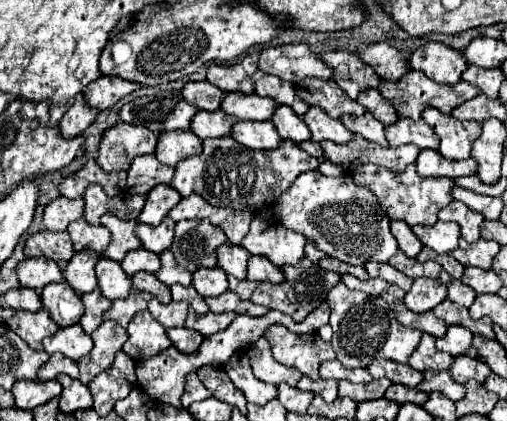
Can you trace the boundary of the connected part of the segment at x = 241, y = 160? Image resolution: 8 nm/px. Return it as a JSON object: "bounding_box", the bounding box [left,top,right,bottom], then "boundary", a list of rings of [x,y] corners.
{"bounding_box":[170,136,318,212],"boundary":[[[232,136],[206,138],[200,156],[178,162],[170,186],[176,188],[180,196],[200,194],[212,206],[222,206],[230,210],[250,208],[258,212],[264,206],[274,204],[276,198],[296,180],[298,174],[316,170],[318,166],[318,158],[306,154],[298,144],[288,140],[284,140],[276,150],[252,150],[240,146]]]}

